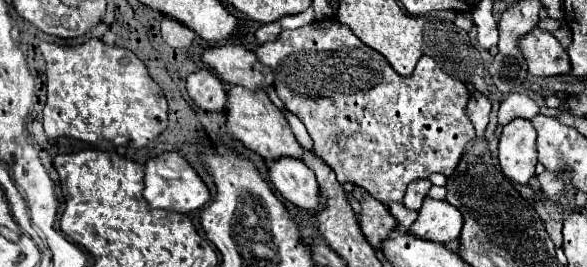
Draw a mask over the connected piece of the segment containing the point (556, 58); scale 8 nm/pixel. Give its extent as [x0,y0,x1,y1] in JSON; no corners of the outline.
[519,27,571,77]

